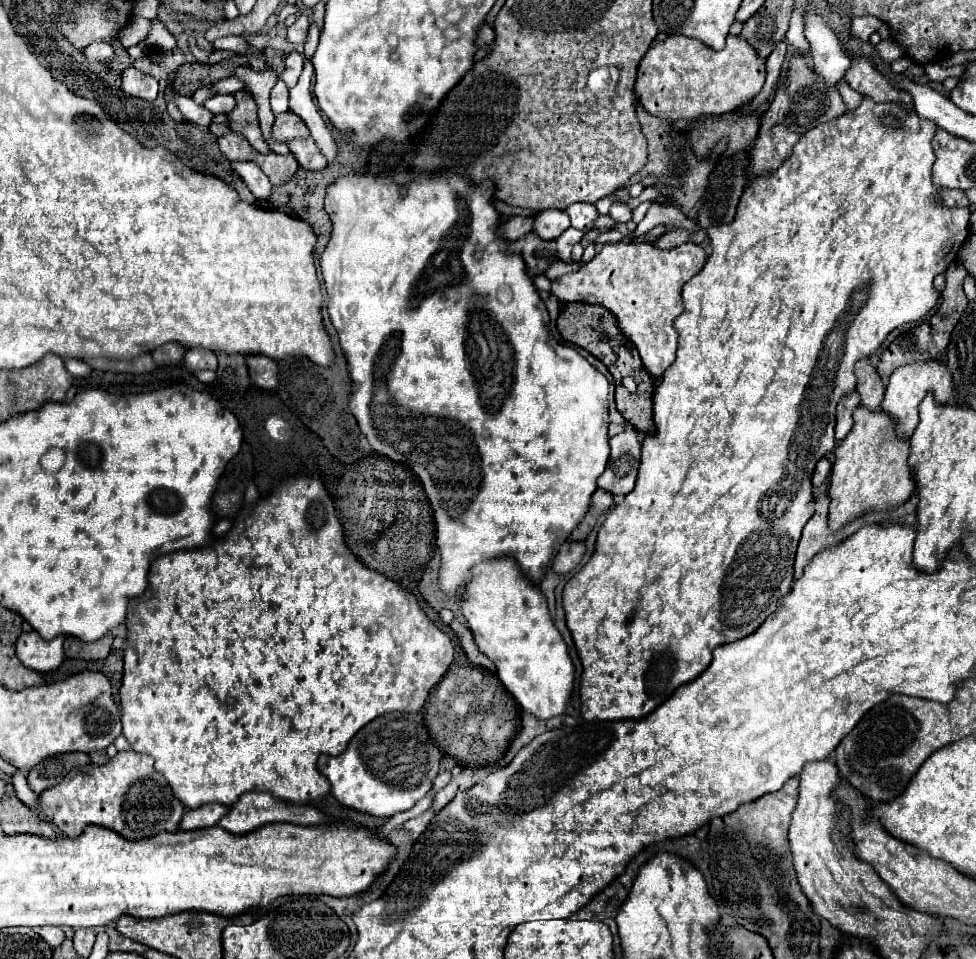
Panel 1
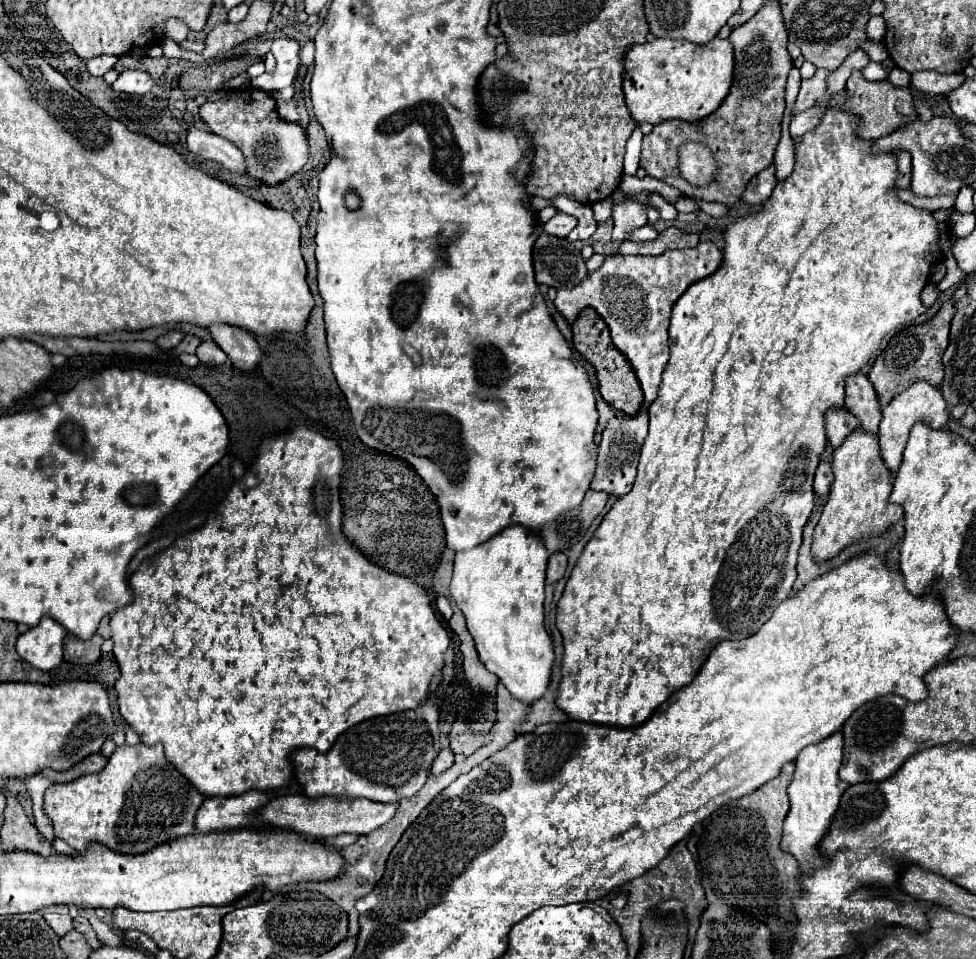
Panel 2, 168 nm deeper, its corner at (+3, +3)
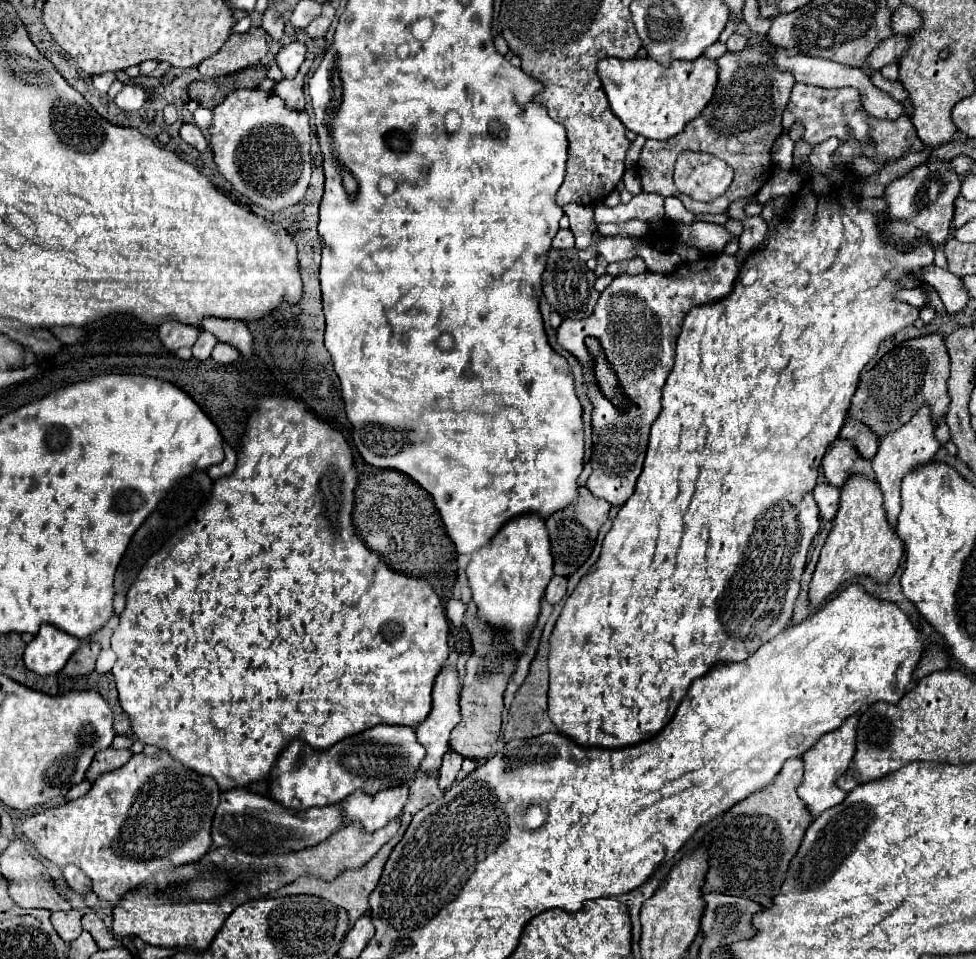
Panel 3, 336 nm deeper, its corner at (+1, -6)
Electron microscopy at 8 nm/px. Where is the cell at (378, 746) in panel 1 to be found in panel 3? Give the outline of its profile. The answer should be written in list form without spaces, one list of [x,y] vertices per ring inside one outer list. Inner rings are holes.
[[[385,725],[365,729],[363,733],[341,739],[329,749],[313,749],[301,739],[289,741],[273,765],[269,781],[269,797],[281,807],[305,811],[343,801],[355,789],[375,795],[381,789],[413,783],[419,763],[425,757],[425,747],[417,743],[415,731],[403,725]]]

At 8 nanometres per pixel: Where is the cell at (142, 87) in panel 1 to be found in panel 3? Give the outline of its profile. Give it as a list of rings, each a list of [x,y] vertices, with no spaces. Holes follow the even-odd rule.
[[[125,85],[121,89],[121,93],[115,97],[115,103],[123,111],[135,111],[135,109],[139,109],[145,103],[145,99],[147,99],[147,95],[145,95],[143,87],[139,87],[139,85]]]

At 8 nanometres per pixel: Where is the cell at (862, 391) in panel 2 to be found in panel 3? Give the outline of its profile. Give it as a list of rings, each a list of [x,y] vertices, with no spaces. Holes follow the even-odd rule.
[[[851,417],[845,421],[845,425],[839,433],[839,439],[851,441],[863,459],[873,459],[873,455],[877,453],[877,443],[879,443],[877,437],[871,433],[871,429],[867,429],[863,423],[859,423]]]

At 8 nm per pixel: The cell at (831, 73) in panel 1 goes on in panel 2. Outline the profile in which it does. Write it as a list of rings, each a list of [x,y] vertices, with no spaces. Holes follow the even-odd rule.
[[[817,68],[817,72],[815,72],[811,78],[803,80],[801,90],[799,90],[799,96],[797,96],[797,102],[795,102],[791,114],[797,114],[797,112],[801,112],[801,110],[805,110],[805,108],[811,108],[811,106],[825,94],[829,74],[831,74],[831,70],[827,70],[827,68]]]

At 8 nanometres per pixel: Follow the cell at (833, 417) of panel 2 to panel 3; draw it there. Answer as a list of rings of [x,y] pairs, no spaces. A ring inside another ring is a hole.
[[[835,439],[827,455],[823,457],[823,473],[827,483],[837,489],[841,489],[851,475],[865,475],[875,481],[871,461],[859,457],[855,453],[855,447],[843,439]]]

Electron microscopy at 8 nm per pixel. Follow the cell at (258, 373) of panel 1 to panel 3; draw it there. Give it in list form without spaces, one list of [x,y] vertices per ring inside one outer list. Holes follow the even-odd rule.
[[[203,319],[203,329],[213,333],[219,341],[229,343],[239,347],[239,351],[243,353],[243,357],[251,357],[251,345],[253,345],[253,337],[247,329],[247,325],[243,321],[237,319]]]

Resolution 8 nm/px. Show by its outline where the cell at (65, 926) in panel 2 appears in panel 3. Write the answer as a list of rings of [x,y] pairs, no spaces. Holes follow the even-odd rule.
[[[71,909],[71,911],[55,911],[51,915],[51,923],[53,923],[55,931],[59,933],[59,937],[65,943],[71,943],[81,933],[81,911],[77,911],[77,909]]]

